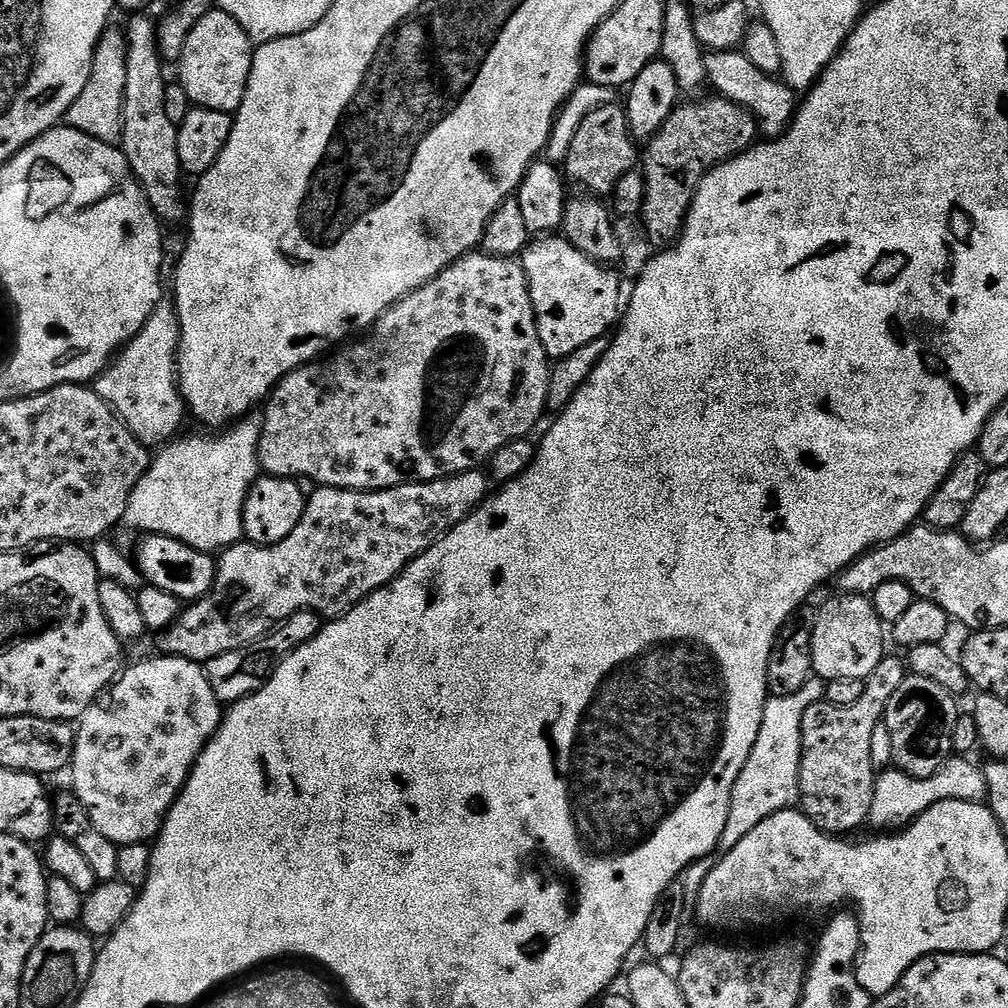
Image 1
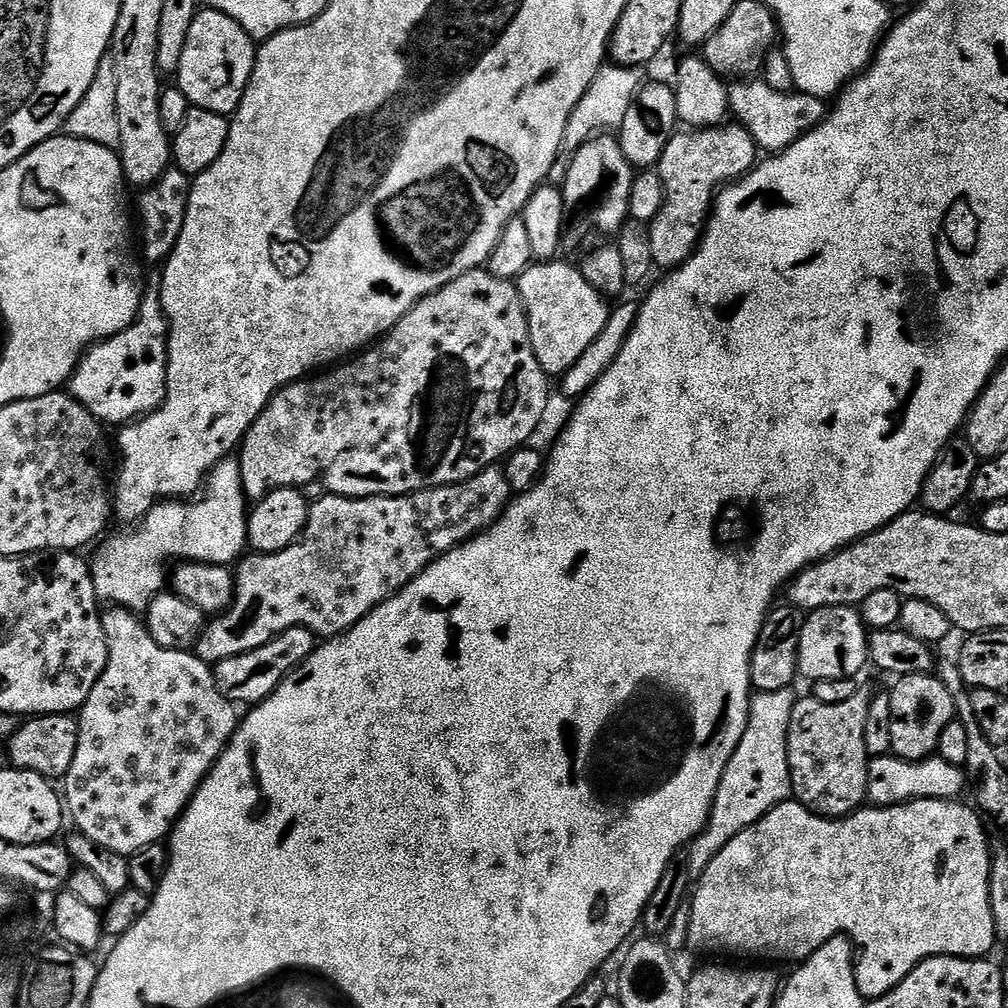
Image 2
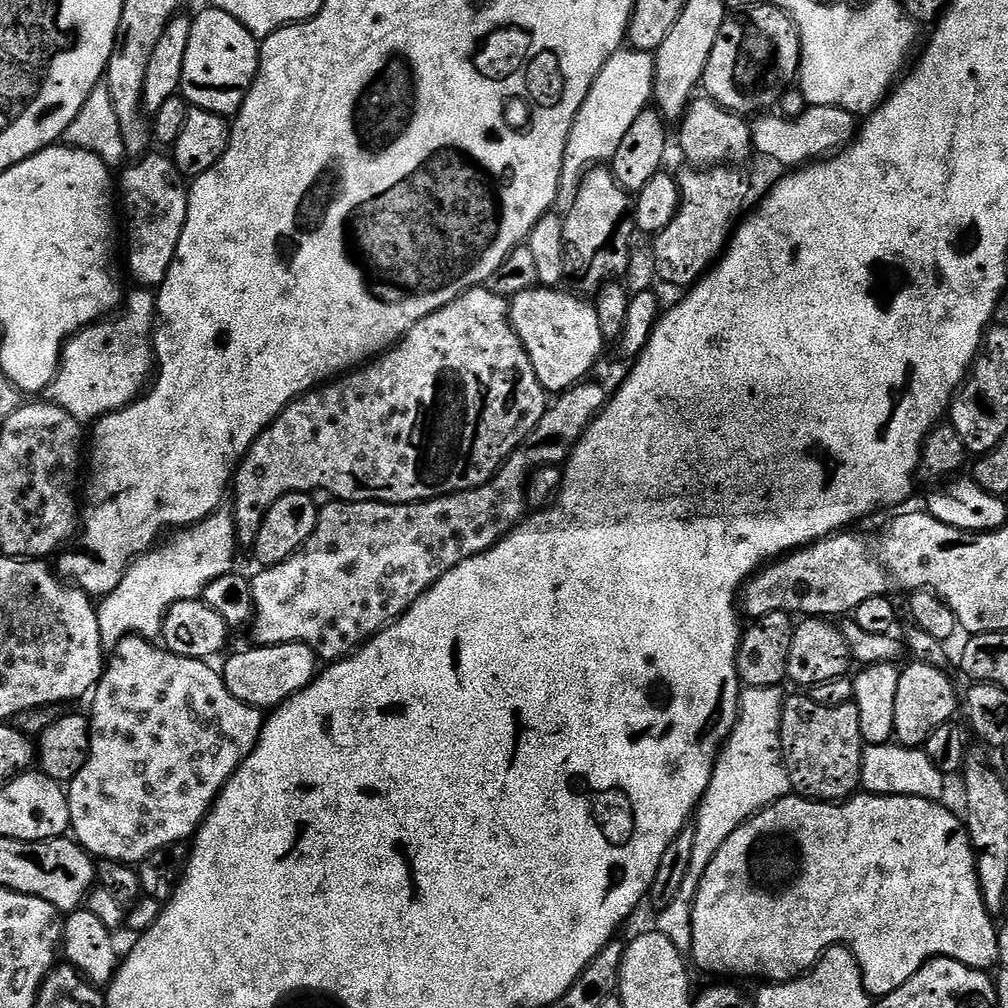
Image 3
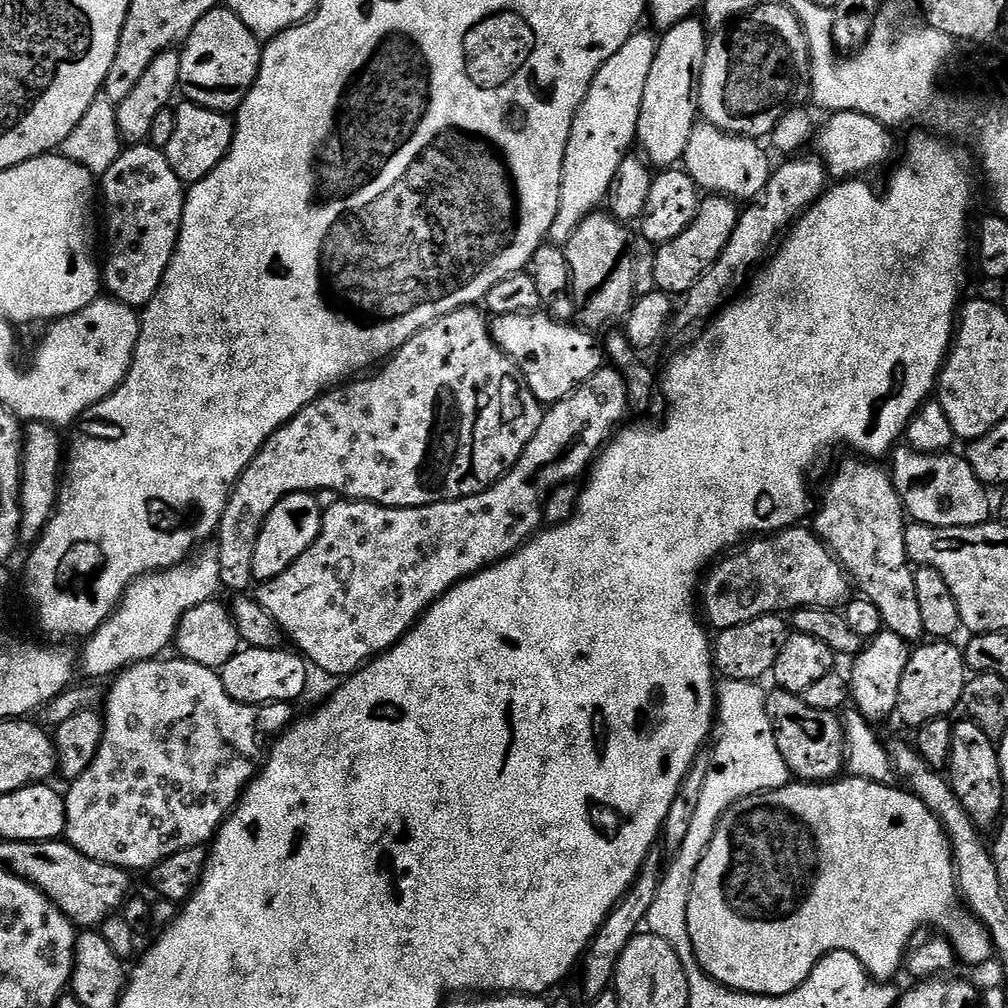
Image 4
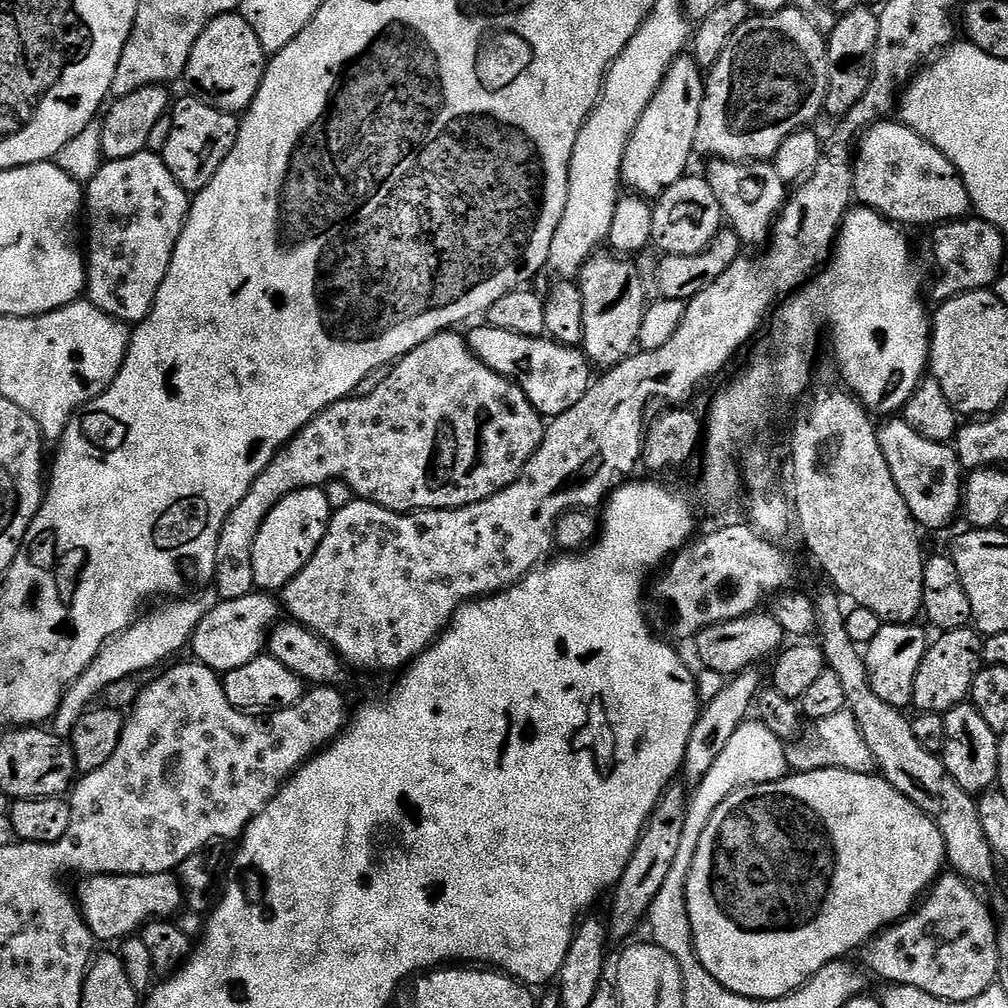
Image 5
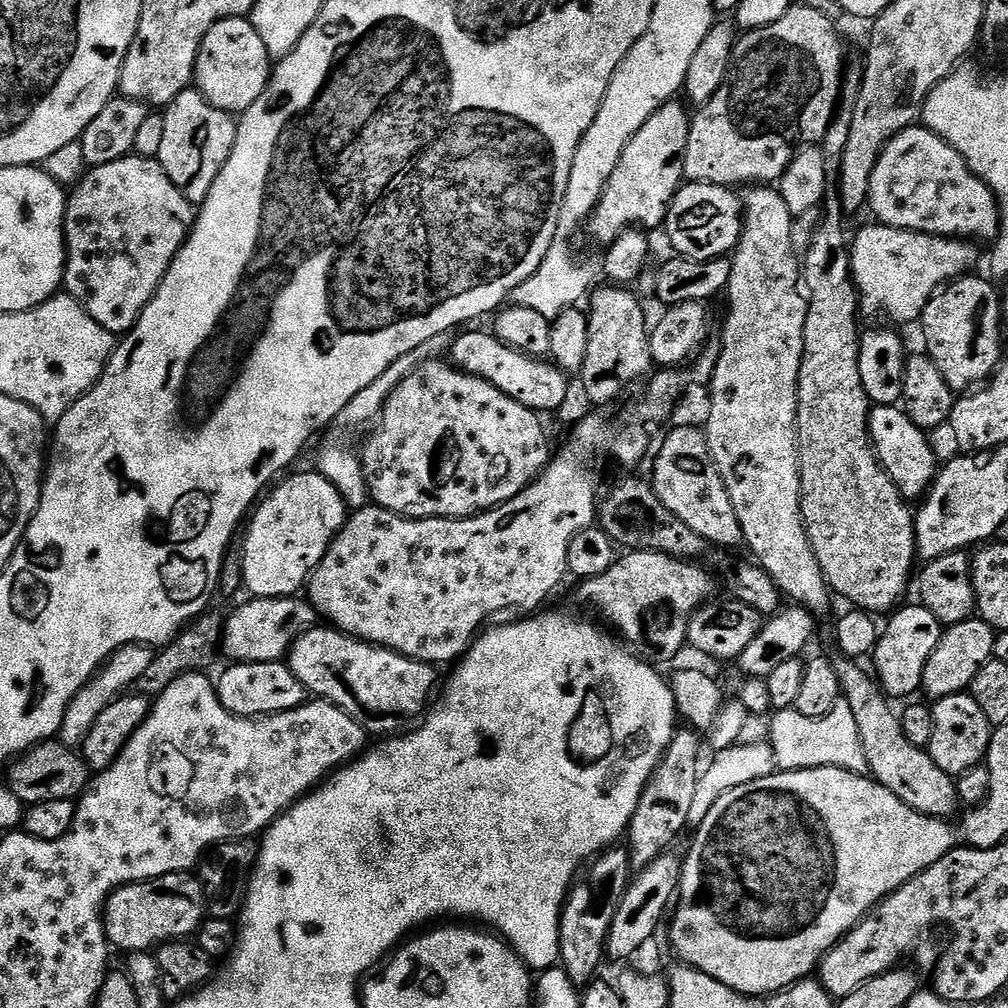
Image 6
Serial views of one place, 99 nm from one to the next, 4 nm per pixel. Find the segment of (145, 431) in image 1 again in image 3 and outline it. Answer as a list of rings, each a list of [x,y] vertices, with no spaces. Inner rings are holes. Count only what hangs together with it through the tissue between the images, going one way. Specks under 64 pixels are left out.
[[[144,286],[133,289],[123,301],[122,311],[111,317],[112,324],[97,322],[83,328],[64,346],[60,369],[47,395],[51,403],[74,414],[78,421],[95,422],[101,416],[125,408],[140,399],[153,379],[154,329],[158,323],[156,296]]]

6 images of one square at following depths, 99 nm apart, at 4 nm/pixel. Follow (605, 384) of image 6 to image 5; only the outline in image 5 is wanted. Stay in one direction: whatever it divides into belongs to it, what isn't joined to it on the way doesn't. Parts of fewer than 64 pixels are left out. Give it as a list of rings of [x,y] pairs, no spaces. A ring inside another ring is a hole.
[[[600,250],[582,265],[578,283],[584,327],[582,351],[597,369],[610,369],[633,355],[640,343],[642,318],[649,306],[642,280],[631,259]]]

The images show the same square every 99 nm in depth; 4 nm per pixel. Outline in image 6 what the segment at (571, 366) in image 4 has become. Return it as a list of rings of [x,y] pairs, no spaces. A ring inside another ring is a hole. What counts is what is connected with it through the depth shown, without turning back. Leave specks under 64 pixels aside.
[[[491,331],[463,332],[453,339],[450,349],[451,363],[461,372],[469,372],[471,376],[488,380],[498,390],[502,390],[502,394],[514,398],[514,402],[531,408],[537,414],[552,412],[567,402],[569,377],[555,364],[544,358],[515,352],[493,336]]]

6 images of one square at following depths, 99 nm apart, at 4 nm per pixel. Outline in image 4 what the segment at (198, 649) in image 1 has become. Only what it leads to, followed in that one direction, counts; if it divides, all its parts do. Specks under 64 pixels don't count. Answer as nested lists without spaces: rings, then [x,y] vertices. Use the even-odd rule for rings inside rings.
[[[602,366],[572,395],[551,405],[545,411],[534,438],[526,446],[526,450],[522,450],[516,465],[494,487],[487,488],[485,492],[479,492],[461,500],[443,500],[437,504],[427,504],[421,508],[387,508],[381,504],[370,504],[367,500],[341,498],[336,506],[329,508],[328,512],[324,513],[324,526],[320,531],[320,537],[314,542],[314,546],[310,546],[310,550],[306,550],[306,554],[302,554],[302,558],[294,561],[278,578],[259,585],[258,599],[261,606],[272,615],[274,622],[278,622],[285,637],[297,644],[295,647],[299,649],[313,669],[321,668],[326,675],[340,676],[339,678],[347,678],[356,672],[361,672],[372,660],[384,652],[388,652],[404,636],[407,636],[416,623],[420,621],[421,616],[431,608],[432,604],[440,597],[445,596],[455,584],[460,583],[461,580],[467,580],[468,577],[484,571],[491,565],[500,563],[508,556],[515,556],[537,532],[541,531],[542,525],[545,523],[544,505],[547,504],[548,496],[553,488],[560,488],[564,484],[579,481],[579,476],[582,475],[581,477],[583,477],[595,465],[602,449],[612,439],[618,426],[625,423],[624,415],[627,412],[630,412],[630,405],[627,386],[624,385],[622,374],[614,367]]]

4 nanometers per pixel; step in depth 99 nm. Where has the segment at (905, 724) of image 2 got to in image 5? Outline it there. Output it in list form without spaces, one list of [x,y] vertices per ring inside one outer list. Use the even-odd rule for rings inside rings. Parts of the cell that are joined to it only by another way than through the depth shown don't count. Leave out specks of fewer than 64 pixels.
[[[975,627],[940,632],[937,637],[937,640],[935,637],[929,643],[928,652],[922,658],[922,666],[918,666],[918,674],[914,678],[911,707],[916,708],[917,713],[943,714],[954,706],[965,703],[972,690],[972,679],[975,678],[982,664],[980,655],[982,636]]]

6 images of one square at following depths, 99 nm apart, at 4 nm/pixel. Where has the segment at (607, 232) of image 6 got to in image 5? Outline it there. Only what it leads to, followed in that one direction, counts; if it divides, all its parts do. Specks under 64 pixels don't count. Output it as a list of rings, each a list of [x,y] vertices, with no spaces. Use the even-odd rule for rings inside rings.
[[[681,54],[673,62],[628,140],[620,167],[620,178],[625,189],[637,196],[658,198],[689,171],[688,163],[694,157],[696,147],[705,83],[705,73],[697,64],[695,55]]]

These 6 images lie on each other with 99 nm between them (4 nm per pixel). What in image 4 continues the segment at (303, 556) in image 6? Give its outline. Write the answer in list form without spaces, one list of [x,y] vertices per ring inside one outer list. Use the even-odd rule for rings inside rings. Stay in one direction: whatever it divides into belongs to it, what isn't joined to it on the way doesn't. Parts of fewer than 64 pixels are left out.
[[[295,492],[282,498],[282,502],[278,502],[274,510],[270,510],[266,522],[261,526],[260,533],[255,538],[253,577],[260,582],[278,578],[294,561],[302,558],[302,554],[310,550],[310,546],[314,546],[323,526],[324,513],[316,503],[313,493]]]

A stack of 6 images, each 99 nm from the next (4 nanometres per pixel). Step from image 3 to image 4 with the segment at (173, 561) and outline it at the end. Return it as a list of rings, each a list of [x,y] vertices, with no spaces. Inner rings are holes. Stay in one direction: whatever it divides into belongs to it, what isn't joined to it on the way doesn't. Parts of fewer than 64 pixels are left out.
[[[212,555],[195,560],[149,572],[133,580],[108,621],[87,637],[84,656],[82,652],[82,668],[84,660],[84,668],[90,675],[112,678],[132,664],[163,657],[167,653],[164,651],[173,647],[185,614],[207,600],[216,600],[216,591],[222,588],[219,559]]]

